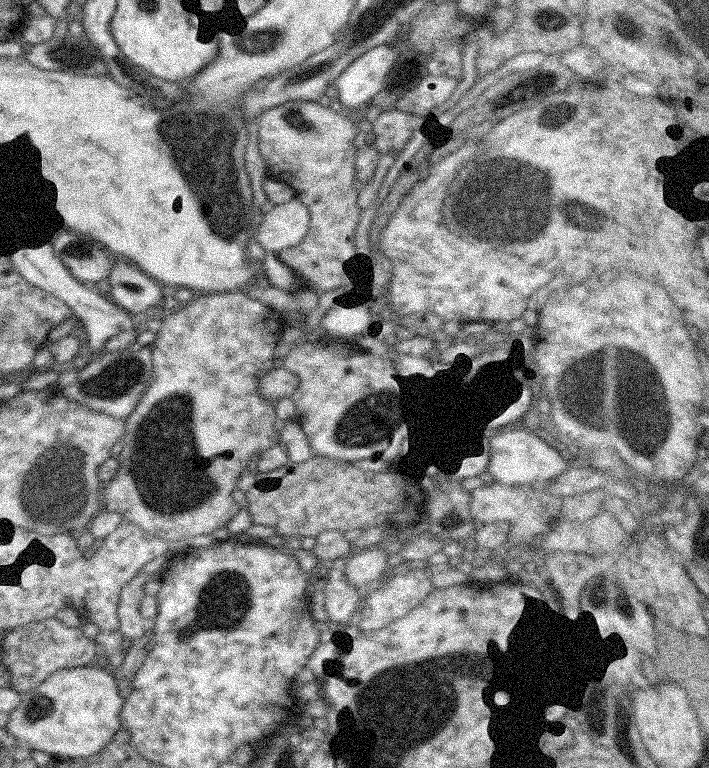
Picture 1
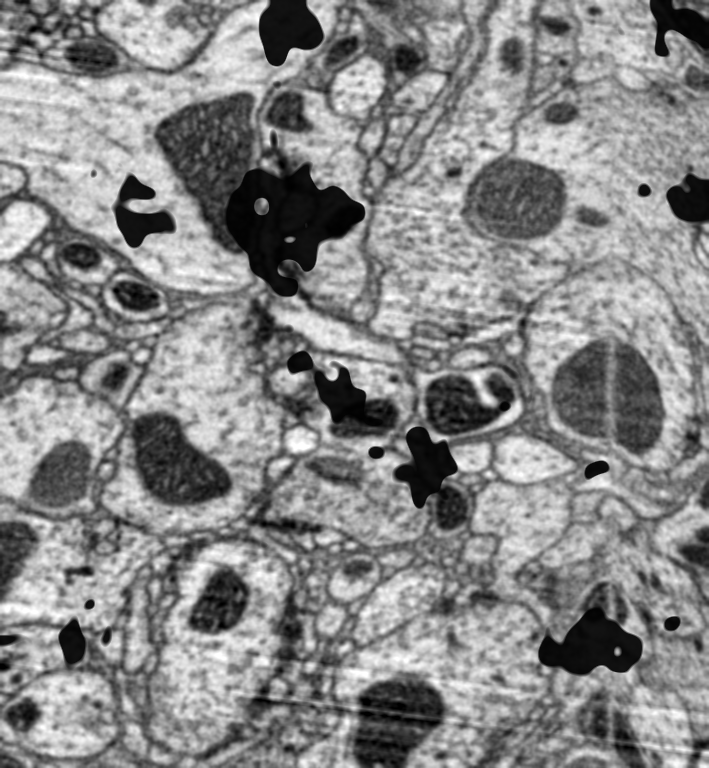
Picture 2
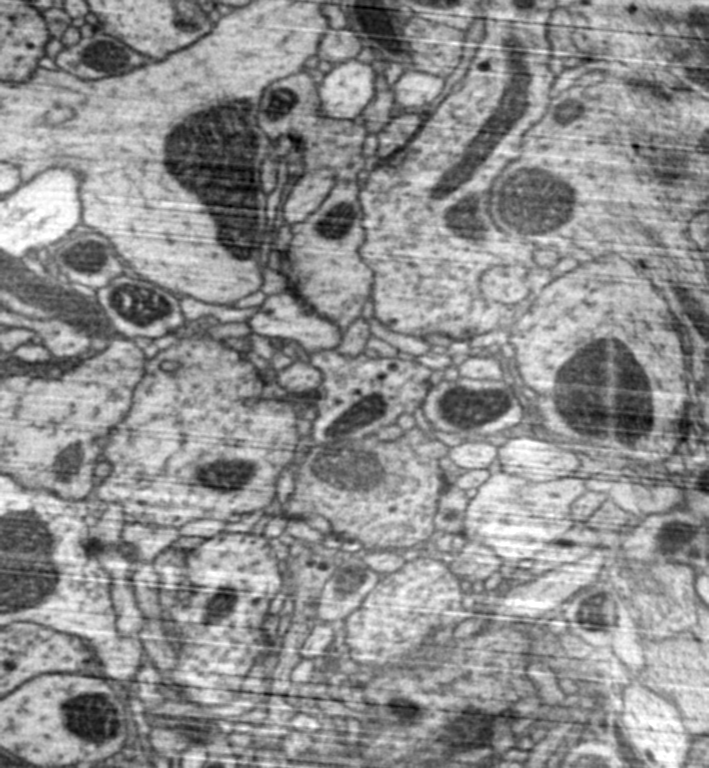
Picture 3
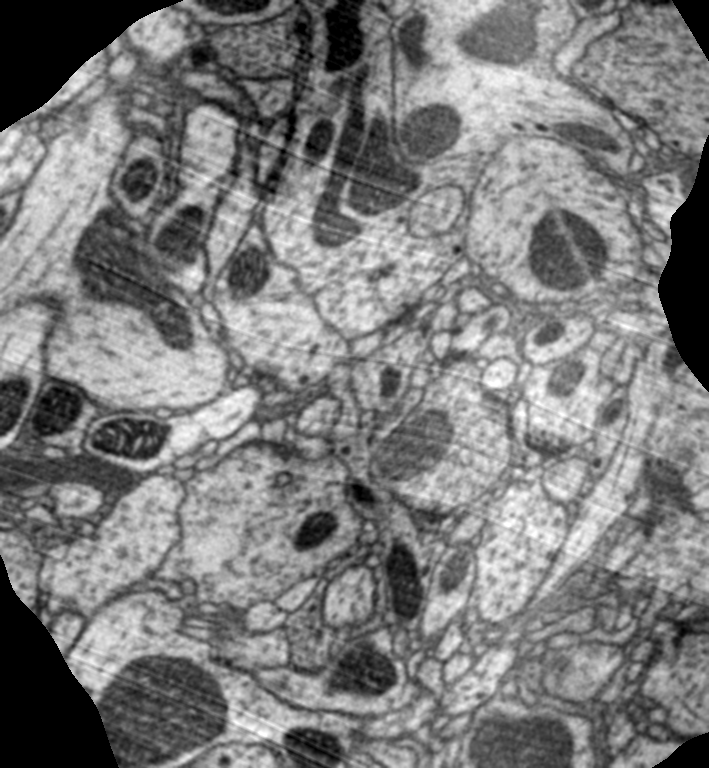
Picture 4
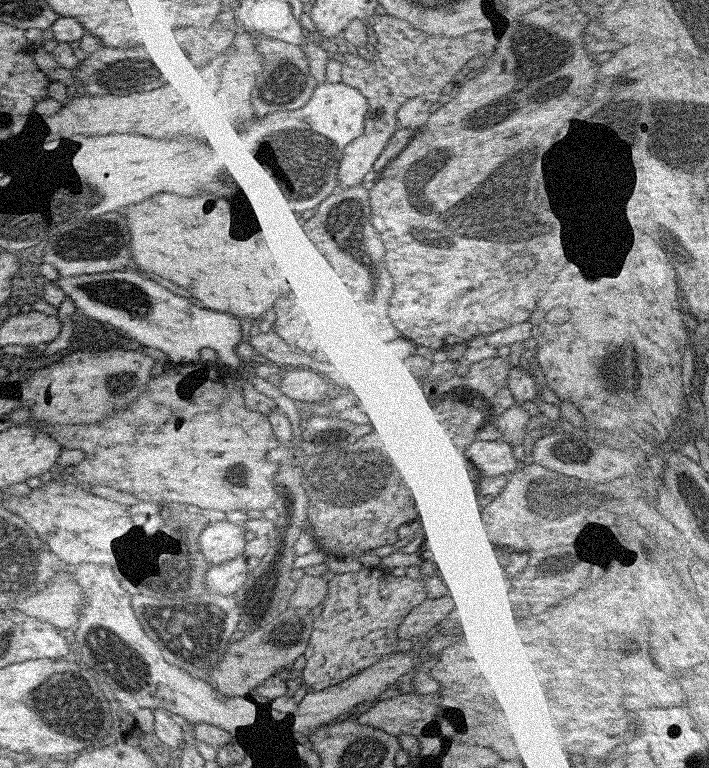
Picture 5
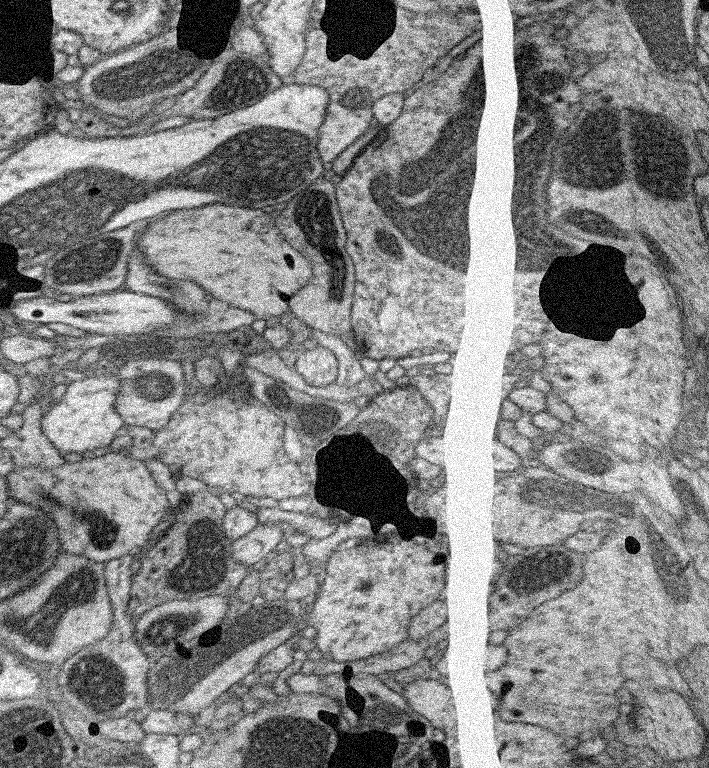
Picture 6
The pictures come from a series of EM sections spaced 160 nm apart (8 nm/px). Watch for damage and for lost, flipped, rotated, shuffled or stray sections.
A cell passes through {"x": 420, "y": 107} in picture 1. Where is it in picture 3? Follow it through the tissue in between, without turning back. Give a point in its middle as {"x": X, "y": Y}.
{"x": 414, "y": 88}

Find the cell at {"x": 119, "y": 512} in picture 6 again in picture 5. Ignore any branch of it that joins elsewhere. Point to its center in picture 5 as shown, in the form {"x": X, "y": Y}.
{"x": 76, "y": 527}

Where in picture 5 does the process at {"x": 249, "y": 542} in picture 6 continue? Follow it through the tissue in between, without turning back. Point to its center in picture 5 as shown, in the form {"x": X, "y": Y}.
{"x": 220, "y": 580}

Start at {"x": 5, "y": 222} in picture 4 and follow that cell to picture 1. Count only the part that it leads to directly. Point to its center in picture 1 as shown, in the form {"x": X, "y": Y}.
{"x": 74, "y": 55}

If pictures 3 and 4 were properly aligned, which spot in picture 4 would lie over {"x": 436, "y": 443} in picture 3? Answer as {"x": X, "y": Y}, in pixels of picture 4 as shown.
{"x": 468, "y": 381}

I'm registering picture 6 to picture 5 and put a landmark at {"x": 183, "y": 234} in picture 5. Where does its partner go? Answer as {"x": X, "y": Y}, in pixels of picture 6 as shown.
{"x": 178, "y": 235}

